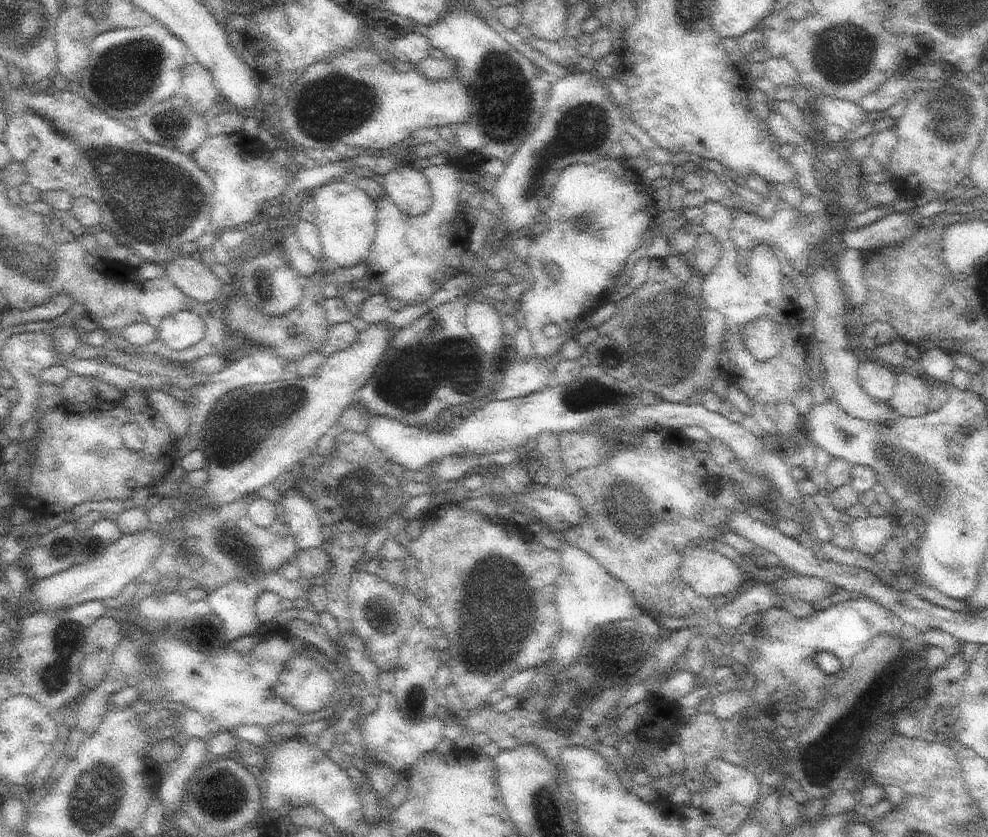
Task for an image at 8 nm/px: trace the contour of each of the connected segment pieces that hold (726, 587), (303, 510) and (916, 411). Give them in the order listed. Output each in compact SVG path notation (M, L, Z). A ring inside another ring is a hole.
M707 546L688 547L680 552L681 577L698 594L708 598L736 592L750 575L745 566L736 564Z
M300 487L287 490L283 494L281 505L288 526L301 550L325 547L318 511L304 490Z
M896 370L897 383L889 403L902 417L919 417L929 410L931 388L922 380Z

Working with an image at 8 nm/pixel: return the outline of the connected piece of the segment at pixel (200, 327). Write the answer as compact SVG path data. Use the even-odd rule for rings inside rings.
M178 311L161 322L157 334L172 350L188 350L205 335L205 324L196 313Z

